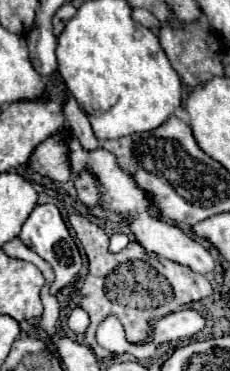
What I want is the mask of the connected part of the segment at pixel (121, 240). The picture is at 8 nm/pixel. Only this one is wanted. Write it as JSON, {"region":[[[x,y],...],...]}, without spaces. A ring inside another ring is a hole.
{"region":[[[116,233],[116,235],[110,237],[110,247],[108,247],[108,251],[110,251],[110,253],[118,253],[118,251],[122,251],[128,243],[130,243],[130,239],[128,239],[126,235]]]}

